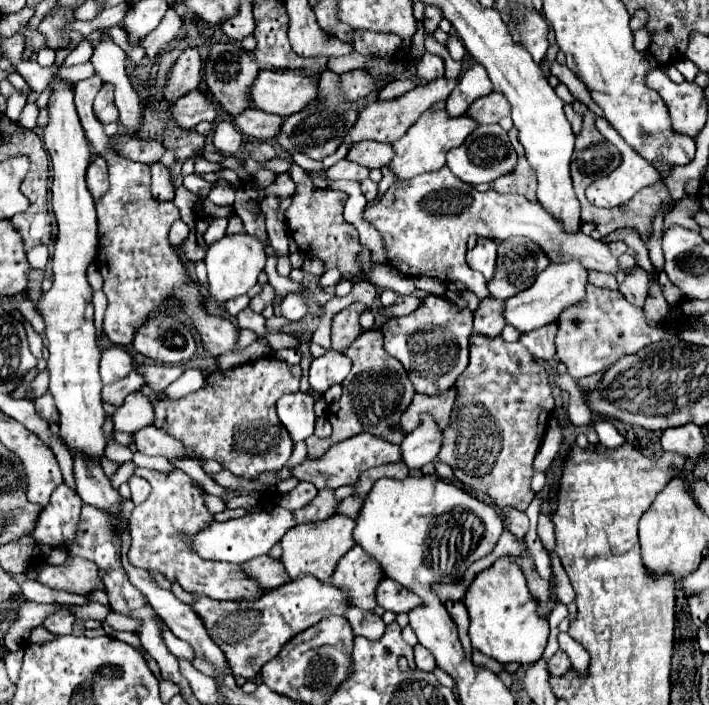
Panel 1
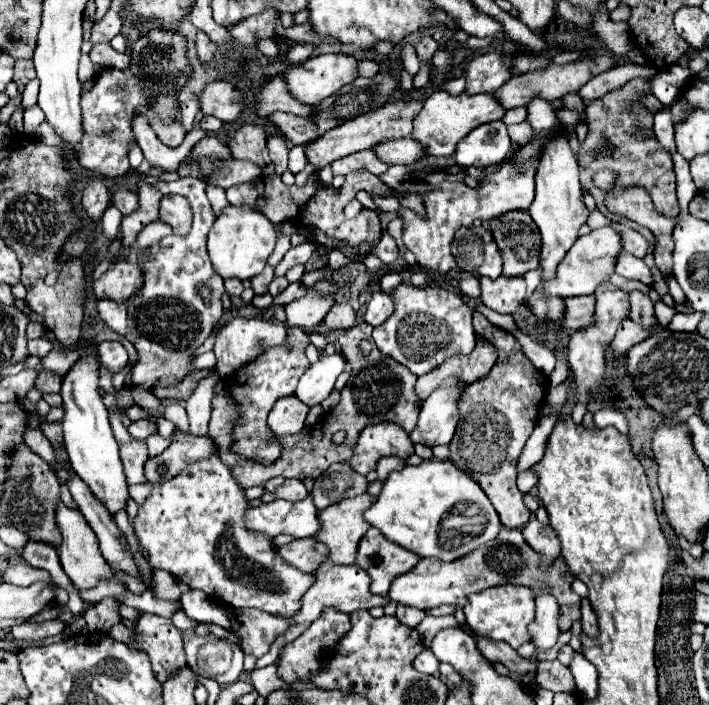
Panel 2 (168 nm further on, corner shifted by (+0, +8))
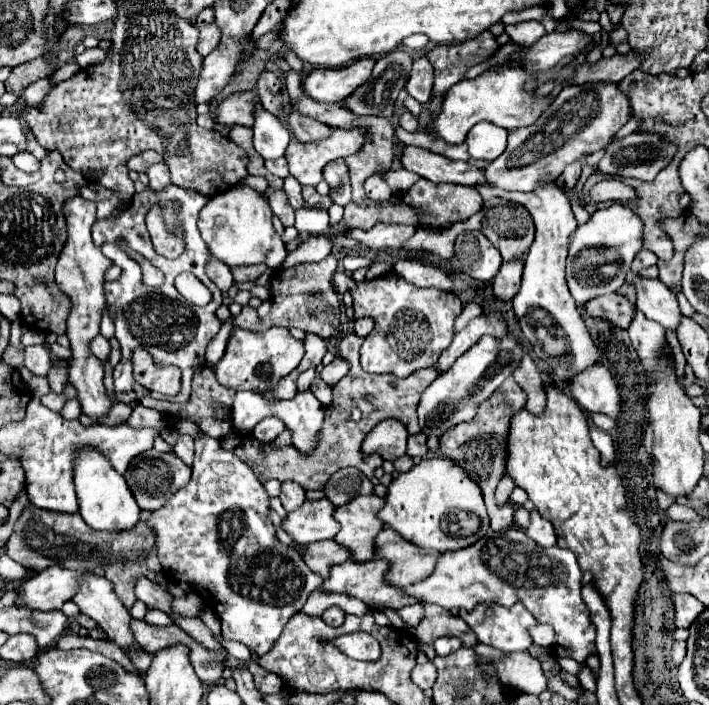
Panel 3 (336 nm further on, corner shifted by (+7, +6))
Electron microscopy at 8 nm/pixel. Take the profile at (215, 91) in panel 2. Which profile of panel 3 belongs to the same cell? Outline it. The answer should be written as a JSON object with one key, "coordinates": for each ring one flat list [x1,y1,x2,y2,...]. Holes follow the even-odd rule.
{"coordinates":[[242,92,226,98,218,108,218,122,226,126,242,124,252,126,254,124,254,106,260,102,256,92]]}

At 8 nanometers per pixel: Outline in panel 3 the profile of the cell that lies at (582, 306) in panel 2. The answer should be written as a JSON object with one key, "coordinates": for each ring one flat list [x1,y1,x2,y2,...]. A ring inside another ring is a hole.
{"coordinates":[[606,294,606,296,598,296,590,302,584,304,584,310,592,316,592,318,604,318,608,322,612,322,618,328,626,328,630,326,632,318,634,318,634,310,636,306,622,294]]}

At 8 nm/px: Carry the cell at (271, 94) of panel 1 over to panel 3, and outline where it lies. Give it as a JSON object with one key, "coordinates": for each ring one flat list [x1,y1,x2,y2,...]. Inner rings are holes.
{"coordinates":[[362,58,350,66,336,70,316,68,302,78,302,86,306,94,318,102,342,102,372,76,374,64,374,58]]}

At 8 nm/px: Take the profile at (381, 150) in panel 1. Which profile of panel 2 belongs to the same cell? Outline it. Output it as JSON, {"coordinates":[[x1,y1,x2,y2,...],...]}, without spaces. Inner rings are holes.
{"coordinates":[[411,136,401,140,383,140,377,144,377,148,373,148,373,152,385,164,411,164,423,158,423,146,417,144,417,140]]}

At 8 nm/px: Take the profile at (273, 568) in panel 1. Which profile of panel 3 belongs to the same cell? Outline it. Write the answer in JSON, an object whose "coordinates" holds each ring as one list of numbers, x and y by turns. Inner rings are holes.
{"coordinates":[[322,540,322,542,310,544,302,556,310,566,310,570,320,574,326,580,330,578,330,566,350,560,350,550,346,550,342,544,334,540]]}

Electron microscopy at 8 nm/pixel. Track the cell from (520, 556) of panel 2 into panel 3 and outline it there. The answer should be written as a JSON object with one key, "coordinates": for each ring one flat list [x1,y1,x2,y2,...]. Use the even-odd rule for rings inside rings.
{"coordinates":[[514,526,500,530,500,538,498,532,490,530,468,548,442,554,434,574,422,582,406,586,404,592,420,602,438,604,446,610,472,610,476,604,500,604,510,608,516,602,522,602,538,622,550,624,556,630,554,654,558,658,570,656,578,662,586,662,586,658,596,652,596,630,580,596,580,588,582,570,570,550,560,546,542,548,528,538,522,528]]}

